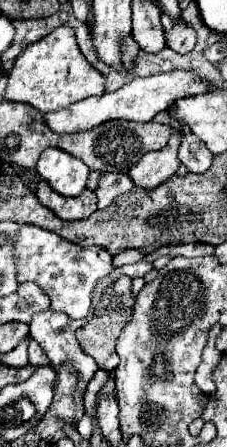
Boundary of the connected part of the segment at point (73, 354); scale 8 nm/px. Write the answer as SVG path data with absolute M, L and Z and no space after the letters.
M45 310L43 314L35 314L35 318L31 320L31 324L29 324L29 334L33 336L33 340L37 340L39 342L39 346L45 350L45 354L47 354L47 358L49 358L49 362L51 362L51 366L61 366L61 364L71 364L73 368L75 368L75 372L77 372L77 388L75 388L75 394L73 394L73 402L75 402L75 406L77 406L77 410L75 410L75 424L83 418L83 414L85 414L85 410L83 410L83 392L85 392L85 388L87 388L87 384L91 382L91 378L95 376L95 372L99 370L99 366L97 366L97 362L93 360L93 358L89 358L89 356L85 356L83 354L83 350L79 348L79 342L77 342L77 336L75 336L75 332L93 317L94 312L92 311L85 320L73 320L73 318L67 318L67 314L63 314L63 312L53 312L53 310Z

